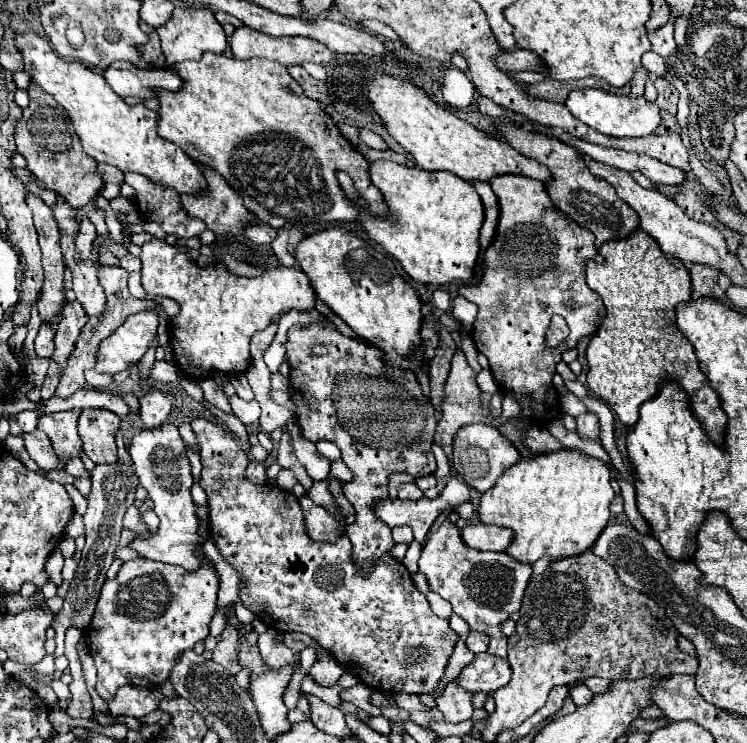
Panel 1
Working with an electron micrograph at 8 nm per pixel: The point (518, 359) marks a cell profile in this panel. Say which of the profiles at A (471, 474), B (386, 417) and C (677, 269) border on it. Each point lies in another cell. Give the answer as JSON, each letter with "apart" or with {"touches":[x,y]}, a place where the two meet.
{"A":{"touches":[510,442]},"B":"apart","C":{"touches":[594,290]}}

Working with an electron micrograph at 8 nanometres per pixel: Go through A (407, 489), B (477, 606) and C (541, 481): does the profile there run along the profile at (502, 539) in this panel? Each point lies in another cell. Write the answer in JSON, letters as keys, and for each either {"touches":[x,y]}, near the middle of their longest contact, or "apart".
{"A":"apart","B":{"touches":[473,547]},"C":{"touches":[502,527]}}

